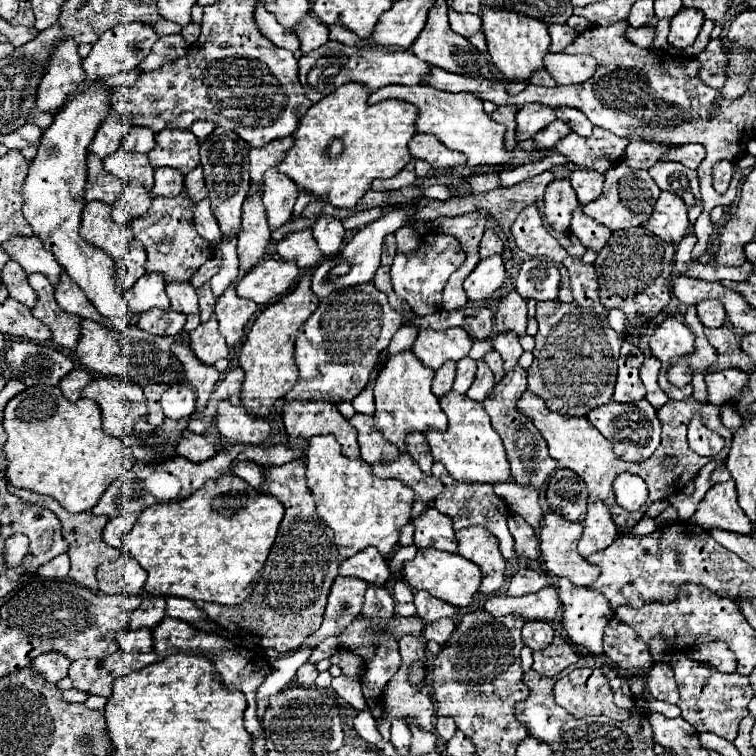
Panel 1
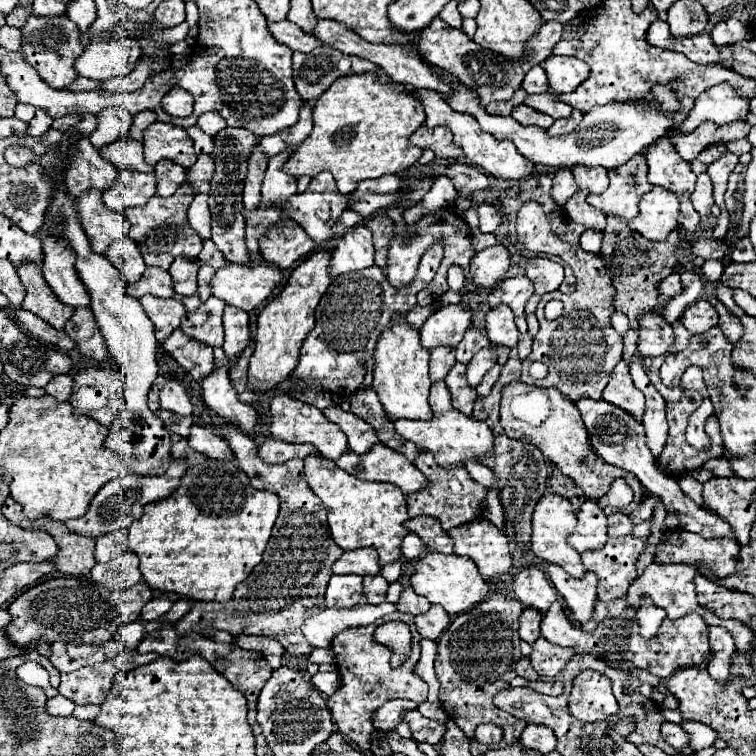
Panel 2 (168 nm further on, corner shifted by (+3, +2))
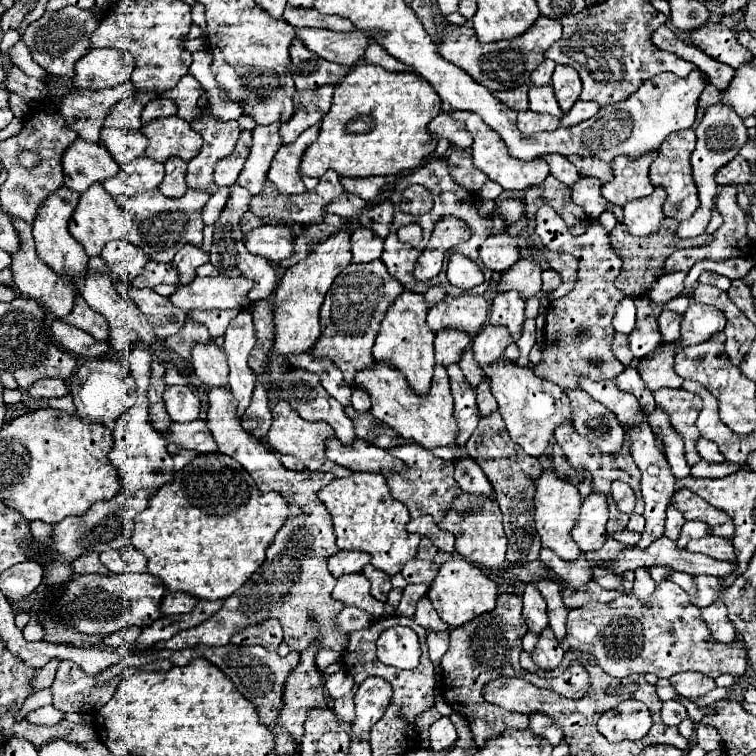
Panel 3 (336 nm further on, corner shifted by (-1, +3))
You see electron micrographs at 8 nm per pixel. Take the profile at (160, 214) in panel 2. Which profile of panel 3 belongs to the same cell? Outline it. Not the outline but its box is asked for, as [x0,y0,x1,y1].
[116,189,210,263]

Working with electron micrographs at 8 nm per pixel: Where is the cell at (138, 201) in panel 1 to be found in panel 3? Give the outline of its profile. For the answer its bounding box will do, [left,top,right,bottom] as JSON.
[102,157,164,197]

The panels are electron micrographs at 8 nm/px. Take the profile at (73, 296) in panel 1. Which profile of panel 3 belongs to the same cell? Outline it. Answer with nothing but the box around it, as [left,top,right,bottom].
[32,187,88,277]

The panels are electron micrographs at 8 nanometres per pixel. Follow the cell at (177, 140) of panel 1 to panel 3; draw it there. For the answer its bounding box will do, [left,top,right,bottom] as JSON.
[140,115,202,163]

